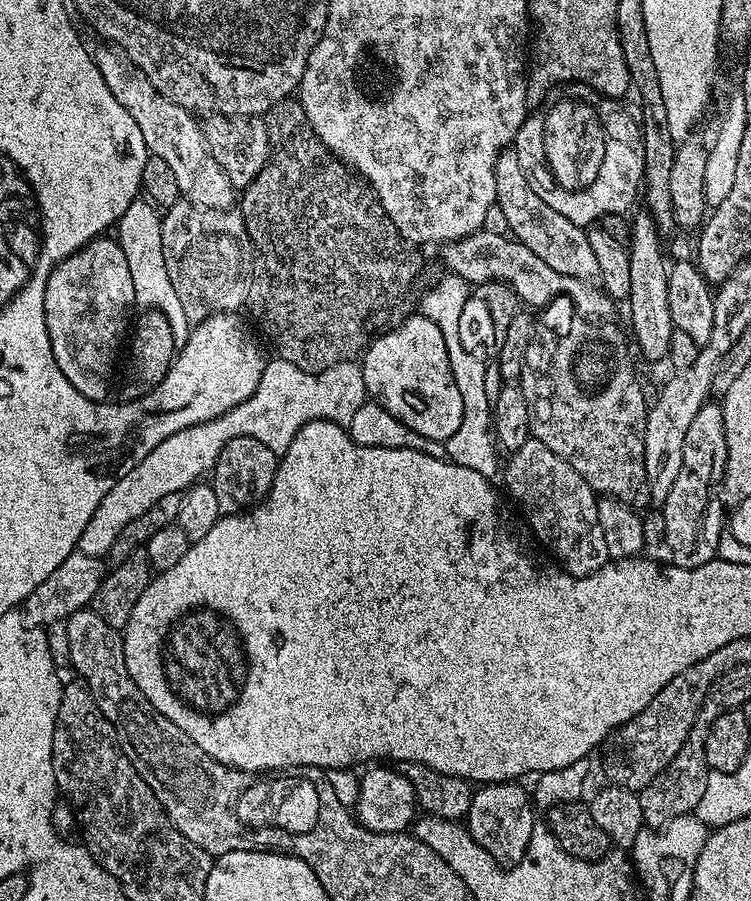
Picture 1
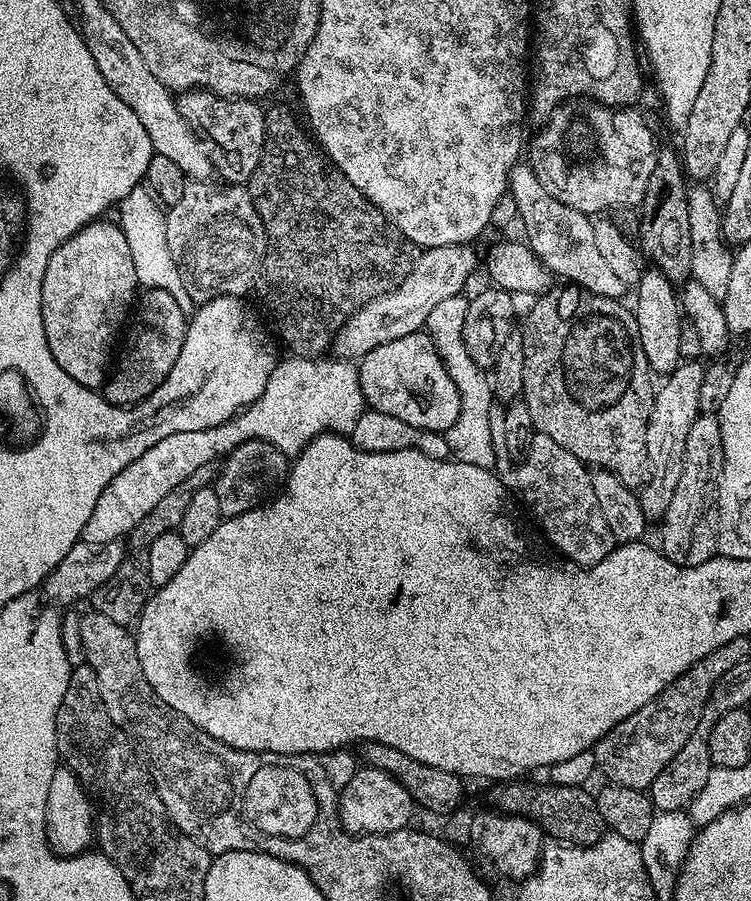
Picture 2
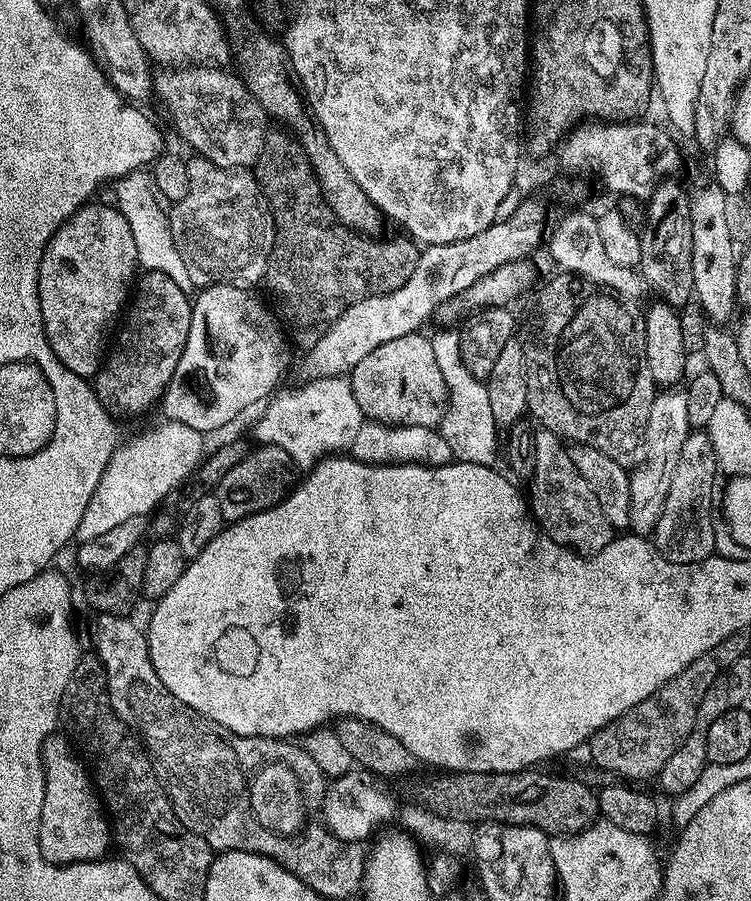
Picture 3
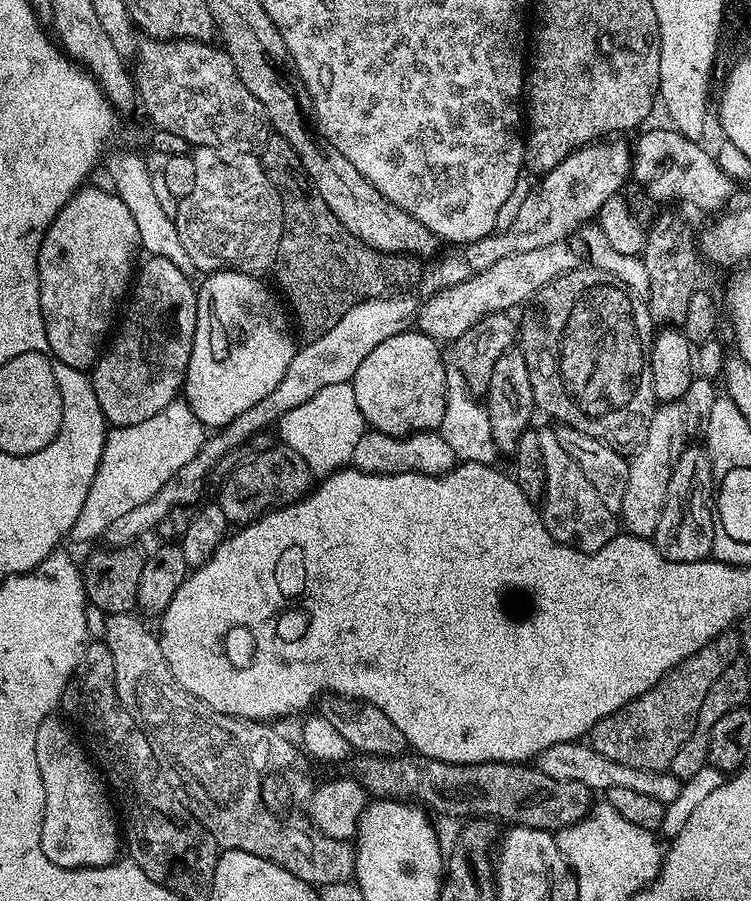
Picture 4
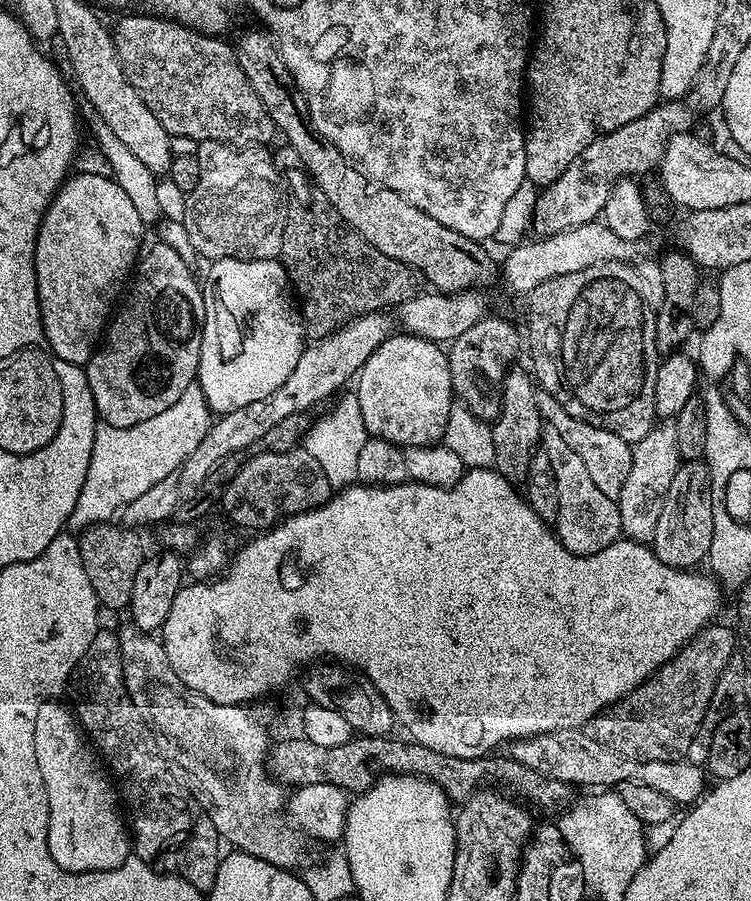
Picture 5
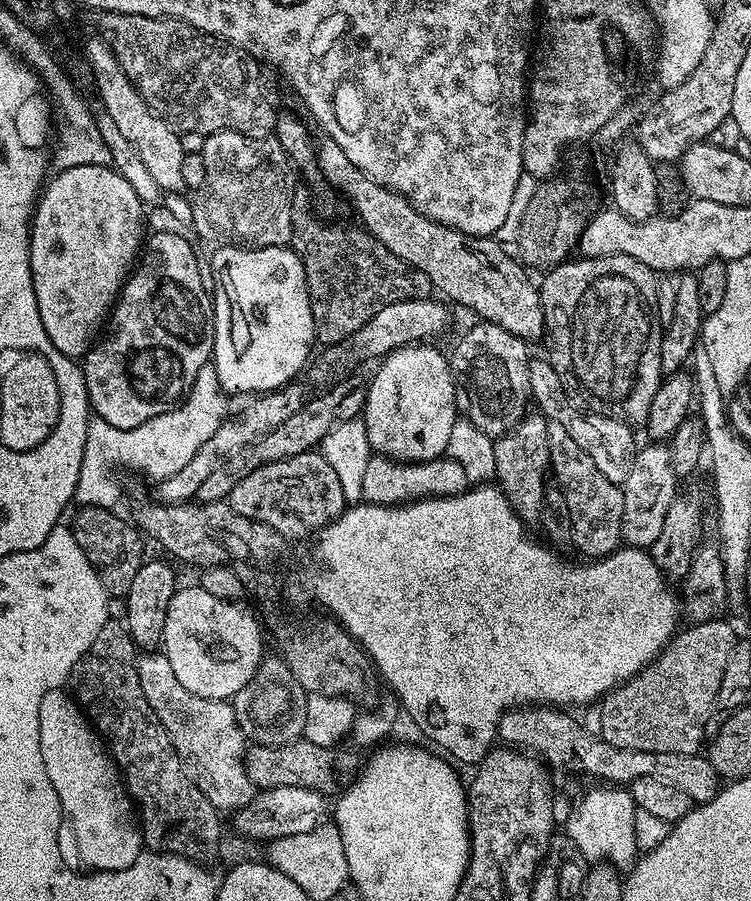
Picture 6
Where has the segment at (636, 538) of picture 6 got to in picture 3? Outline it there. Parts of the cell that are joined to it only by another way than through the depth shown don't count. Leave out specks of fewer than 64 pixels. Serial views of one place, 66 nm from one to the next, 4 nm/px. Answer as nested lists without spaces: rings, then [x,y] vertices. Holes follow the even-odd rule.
[[[664,390],[657,395],[656,401],[650,406],[650,418],[646,422],[642,453],[644,465],[641,468],[632,468],[630,472],[630,528],[635,535],[645,538],[651,537],[658,526],[658,518],[662,518],[662,506],[666,506],[666,494],[670,494],[670,478],[674,466],[678,466],[678,454],[682,454],[682,442],[686,442],[688,433],[693,431],[690,426],[690,406],[688,393],[684,390]]]

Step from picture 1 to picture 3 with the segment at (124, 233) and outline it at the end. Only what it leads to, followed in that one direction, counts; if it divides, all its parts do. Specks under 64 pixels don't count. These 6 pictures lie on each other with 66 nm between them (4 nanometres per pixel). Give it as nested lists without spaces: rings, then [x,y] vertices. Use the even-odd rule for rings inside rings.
[[[148,170],[131,172],[120,177],[114,188],[116,188],[115,207],[119,208],[120,213],[130,222],[130,230],[134,233],[134,246],[138,246],[139,267],[149,272],[161,272],[174,278],[174,282],[187,285],[190,269],[172,237],[172,221],[166,208],[164,212],[165,205],[157,192],[153,173]]]

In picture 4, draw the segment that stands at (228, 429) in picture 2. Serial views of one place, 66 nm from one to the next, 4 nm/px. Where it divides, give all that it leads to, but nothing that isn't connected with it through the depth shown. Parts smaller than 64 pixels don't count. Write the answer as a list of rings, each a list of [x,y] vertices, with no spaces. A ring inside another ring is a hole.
[[[351,383],[326,386],[314,394],[302,406],[294,406],[278,421],[278,436],[290,450],[302,454],[306,466],[317,477],[330,476],[341,471],[352,463],[354,446],[358,446],[358,438],[366,430],[362,410],[358,410],[358,402],[354,399]],[[183,399],[173,400],[166,410],[158,410],[154,418],[146,418],[146,422],[138,422],[134,426],[125,428],[113,427],[105,435],[102,458],[98,462],[98,470],[94,474],[94,482],[90,482],[90,491],[86,494],[86,502],[82,502],[82,510],[78,514],[78,519],[74,521],[74,526],[70,533],[71,539],[76,540],[100,540],[104,531],[114,522],[114,518],[127,514],[133,506],[142,506],[142,502],[150,502],[194,454],[203,446],[206,439],[206,424],[192,413],[192,408],[188,404],[183,404]]]

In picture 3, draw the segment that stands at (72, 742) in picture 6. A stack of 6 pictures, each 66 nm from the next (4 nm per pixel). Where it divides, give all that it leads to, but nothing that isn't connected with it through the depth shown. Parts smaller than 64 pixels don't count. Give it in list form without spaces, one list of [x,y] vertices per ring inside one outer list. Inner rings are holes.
[[[53,734],[45,740],[40,757],[44,763],[44,801],[40,815],[40,849],[52,864],[85,864],[88,860],[98,860],[109,855],[110,816],[102,803],[101,793],[90,775],[89,769],[72,753],[71,743],[63,744]]]

